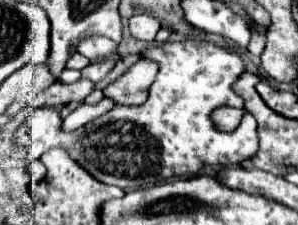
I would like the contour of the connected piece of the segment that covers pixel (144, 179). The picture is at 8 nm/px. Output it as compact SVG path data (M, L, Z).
M182 41L155 45L139 55L159 65L159 75L143 105L117 105L91 125L73 131L71 139L59 131L61 119L55 109L35 109L33 117L25 121L25 131L27 127L29 131L41 131L41 151L63 143L71 151L71 157L95 175L95 179L121 189L155 185L185 173L195 175L203 165L237 165L259 151L257 123L249 111L245 111L235 133L217 131L209 119L209 113L221 105L243 109L243 99L231 89L237 75L245 71L237 53L205 41Z

